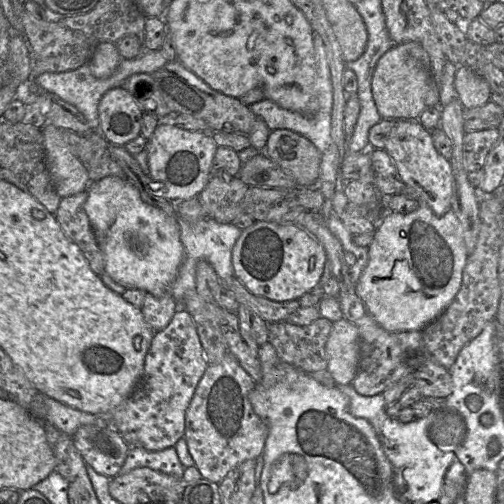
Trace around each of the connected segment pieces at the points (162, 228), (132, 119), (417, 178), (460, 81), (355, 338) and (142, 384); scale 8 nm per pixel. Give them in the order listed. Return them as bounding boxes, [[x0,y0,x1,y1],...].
[[84,177,184,297],[98,87,143,146],[385,120,453,217],[454,66,492,109],[326,319,360,385],[109,307,207,451]]

